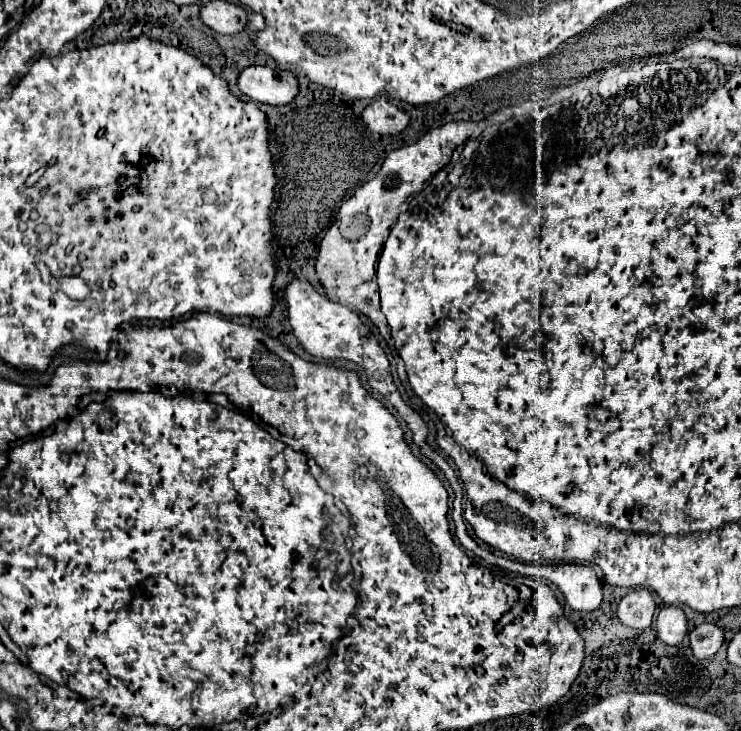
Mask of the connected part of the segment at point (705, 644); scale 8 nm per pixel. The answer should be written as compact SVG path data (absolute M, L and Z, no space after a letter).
M702 624L690 632L690 646L696 658L712 658L724 642L724 632L714 624Z

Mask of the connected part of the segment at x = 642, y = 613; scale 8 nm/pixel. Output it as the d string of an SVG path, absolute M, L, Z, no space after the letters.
M638 588L622 598L622 602L618 604L618 618L624 626L644 630L652 624L654 610L656 610L656 602L650 590Z

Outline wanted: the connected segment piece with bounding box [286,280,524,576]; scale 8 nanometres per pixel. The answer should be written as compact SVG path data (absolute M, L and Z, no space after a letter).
M294 280L294 282L290 282L288 288L286 288L286 300L288 300L288 318L290 318L290 324L292 324L292 328L294 328L296 338L300 340L302 348L304 348L310 356L314 356L314 358L322 358L322 360L348 360L348 362L354 362L354 364L362 366L362 372L364 372L364 376L366 376L366 380L368 380L366 390L382 403L390 402L390 404L396 408L396 412L404 418L404 422L408 424L408 428L414 432L414 442L420 446L422 454L428 456L428 458L444 472L446 480L450 482L450 486L452 486L454 492L456 492L454 510L452 510L452 520L454 520L454 524L456 524L456 536L458 536L460 544L462 544L466 550L472 550L478 558L482 558L482 560L486 560L486 562L490 562L490 564L494 564L494 566L500 566L500 568L504 568L504 570L510 570L510 572L516 572L516 574L522 576L522 574L524 574L524 568L522 568L520 562L514 562L514 560L510 560L510 558L502 558L502 556L496 556L496 554L492 554L492 552L486 552L484 548L478 548L478 544L466 534L466 524L464 524L462 508L460 508L464 490L462 490L462 486L460 486L454 470L450 468L450 464L448 464L438 452L434 452L434 450L428 446L428 442L426 442L426 438L428 438L428 426L426 426L426 422L420 418L420 414L416 414L416 412L400 398L400 392L398 392L396 386L394 386L394 380L392 374L390 374L390 362L388 362L384 350L380 348L376 336L370 332L370 328L368 328L350 308L346 308L346 306L342 306L342 304L338 304L338 302L330 302L326 296L318 294L306 280Z

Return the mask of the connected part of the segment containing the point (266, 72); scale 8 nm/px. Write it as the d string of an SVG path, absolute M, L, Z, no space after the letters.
M250 66L238 78L240 90L262 104L290 104L298 92L298 78L286 70L274 70L270 66Z

